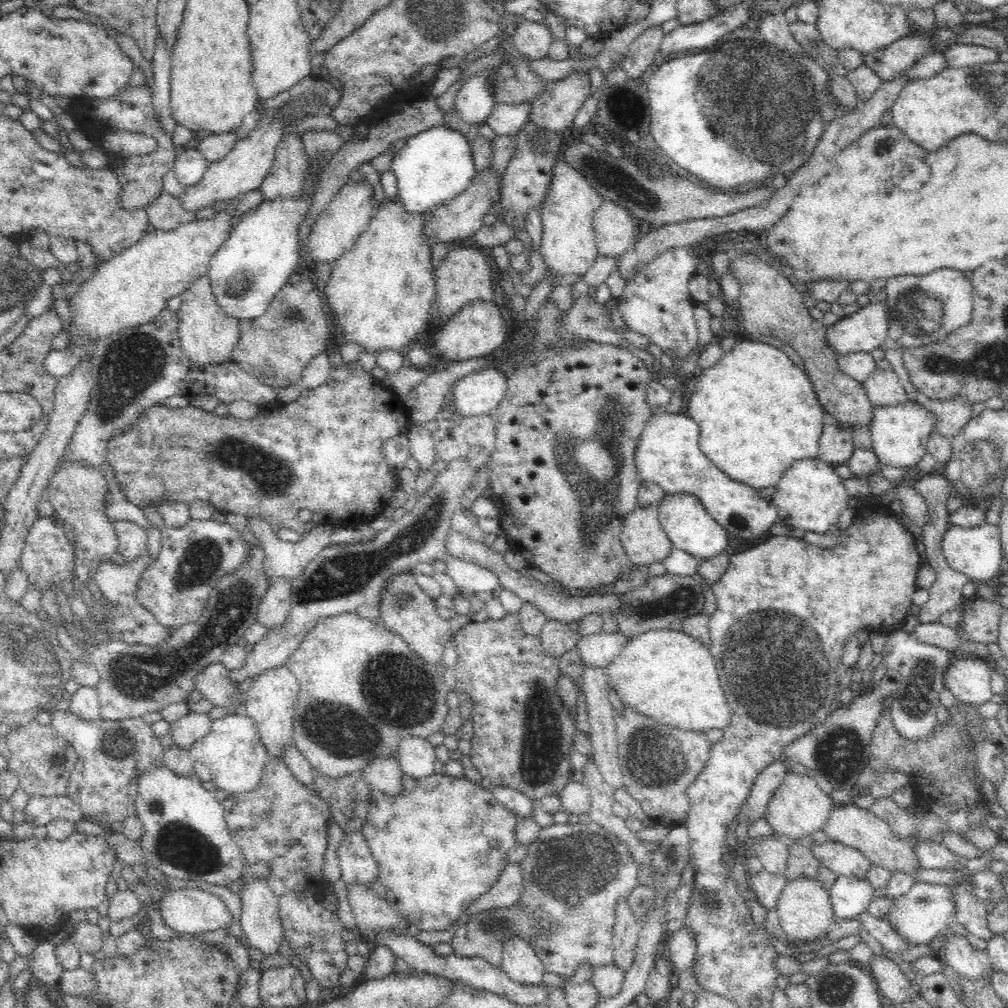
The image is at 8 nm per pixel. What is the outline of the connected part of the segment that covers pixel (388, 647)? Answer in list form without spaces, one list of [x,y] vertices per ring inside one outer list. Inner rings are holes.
[[[351,612],[318,619],[285,665],[299,684],[294,705],[293,742],[310,766],[328,777],[360,773],[373,758],[397,756],[401,738],[428,738],[440,730],[450,709],[446,705],[449,689],[444,683],[443,669],[426,663],[381,622]]]

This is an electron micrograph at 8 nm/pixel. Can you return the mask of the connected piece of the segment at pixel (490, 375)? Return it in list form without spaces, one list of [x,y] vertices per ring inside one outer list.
[[[492,365],[460,378],[450,395],[456,411],[466,417],[490,414],[506,397],[507,375]]]

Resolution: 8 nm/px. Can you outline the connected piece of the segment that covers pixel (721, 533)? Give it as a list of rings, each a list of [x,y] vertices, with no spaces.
[[[691,493],[665,494],[658,504],[659,520],[674,548],[682,549],[700,560],[725,552],[728,546],[727,533],[709,515],[698,497]]]

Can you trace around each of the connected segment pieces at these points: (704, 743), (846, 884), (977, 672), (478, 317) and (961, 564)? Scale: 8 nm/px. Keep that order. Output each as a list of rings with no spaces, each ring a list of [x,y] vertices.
[[[624,708],[623,713],[615,714],[623,787],[656,824],[678,826],[691,809],[686,789],[706,766],[712,744],[701,732],[679,729]]]
[[[838,876],[829,892],[835,917],[838,920],[854,919],[858,914],[866,912],[870,900],[874,898],[873,890],[866,879]]]
[[[953,654],[950,666],[944,676],[945,688],[960,703],[970,705],[984,704],[996,697],[990,689],[990,677],[993,666],[976,656],[962,657]]]
[[[473,300],[466,303],[456,314],[449,316],[439,332],[432,332],[436,350],[446,360],[464,361],[469,358],[491,357],[499,352],[508,338],[507,320],[500,306],[494,301]]]
[[[984,523],[974,528],[950,526],[942,538],[941,551],[946,562],[954,570],[965,574],[972,581],[988,582],[990,579],[998,577],[1005,568],[1000,529],[992,524]]]

